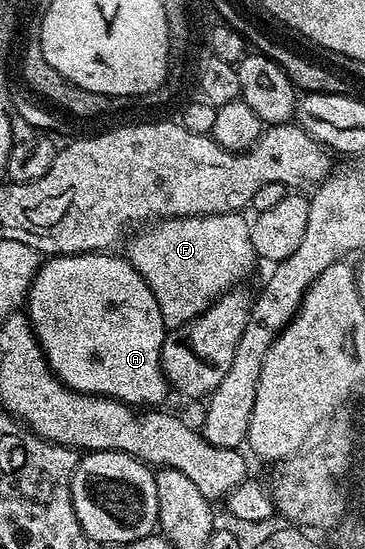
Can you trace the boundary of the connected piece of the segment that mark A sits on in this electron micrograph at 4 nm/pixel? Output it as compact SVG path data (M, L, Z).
M115 253L57 255L48 258L40 266L35 275L35 280L31 282L31 287L27 290L25 314L31 321L31 327L35 330L35 336L47 357L47 363L50 364L51 371L67 387L75 391L84 391L87 395L104 395L106 399L115 399L119 403L126 403L136 409L151 409L156 405L162 404L159 402L166 397L167 391L169 392L168 381L160 367L163 339L167 336L168 328L163 322L163 314L157 305L157 297L153 297L153 289L149 289L149 285L141 277L141 273L137 273L135 266L126 257L119 256L118 259L117 256L111 254Z

